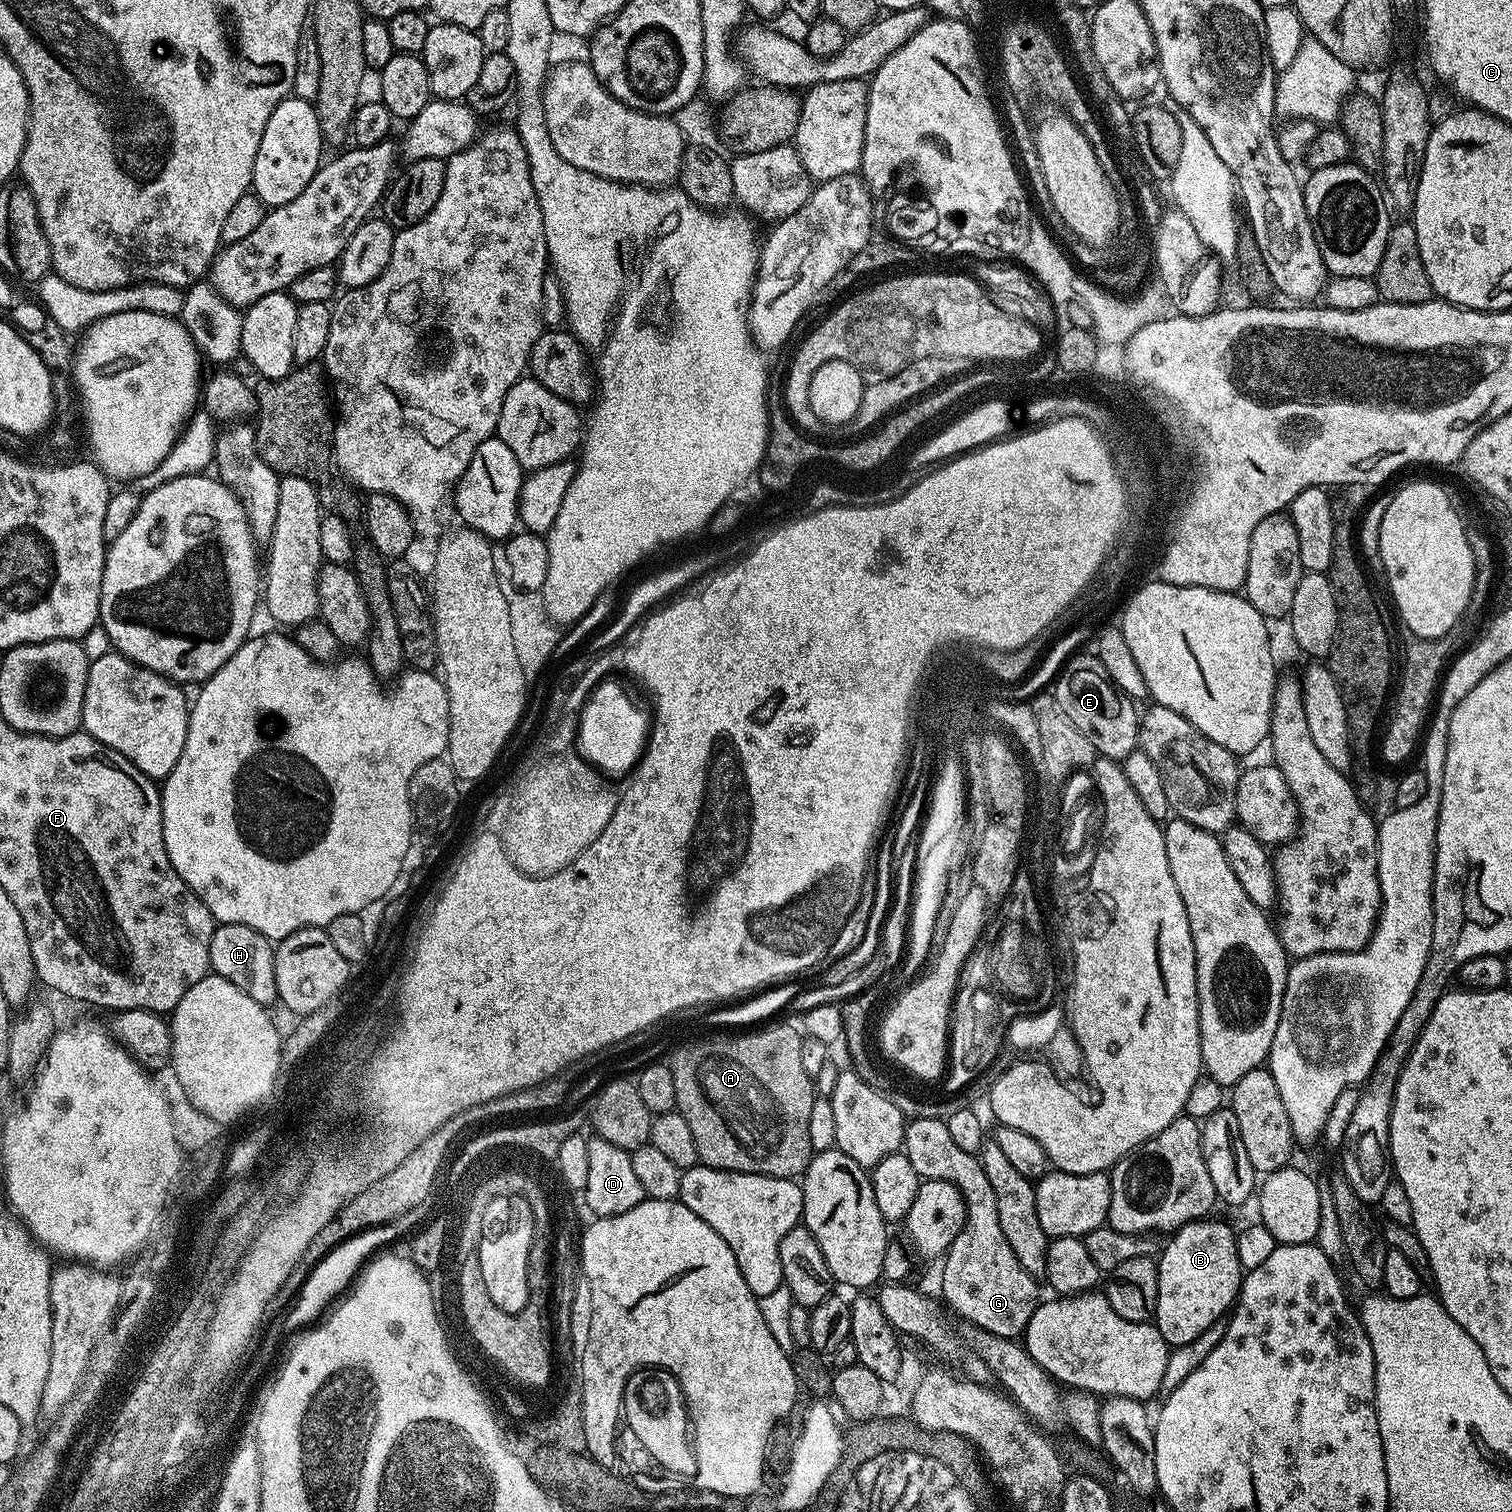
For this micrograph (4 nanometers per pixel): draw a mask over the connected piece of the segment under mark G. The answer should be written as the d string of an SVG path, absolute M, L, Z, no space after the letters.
M926 1117L912 1118L905 1123L902 1151L906 1158L910 1158L910 1166L914 1166L916 1173L924 1180L945 1180L958 1186L966 1206L962 1230L958 1238L954 1238L942 1260L944 1269L940 1272L940 1288L944 1291L943 1303L957 1317L960 1315L962 1319L969 1320L973 1329L1009 1338L1019 1337L1030 1322L1037 1304L1041 1303L1042 1295L1040 1296L1040 1288L1036 1285L1037 1277L1028 1272L1022 1262L1018 1262L1018 1254L1010 1250L1010 1242L1006 1242L1006 1234L1002 1234L1002 1225L998 1222L998 1201L986 1179L986 1170L982 1170L979 1155L961 1150L950 1135L945 1121Z

